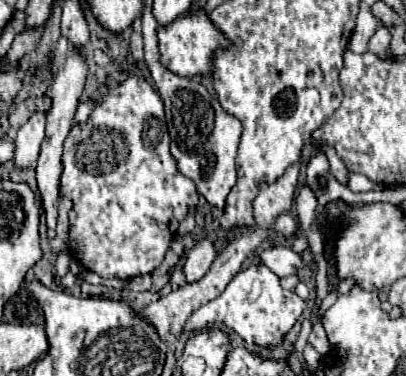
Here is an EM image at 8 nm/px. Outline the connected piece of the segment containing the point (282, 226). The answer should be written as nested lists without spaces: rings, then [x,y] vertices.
[[[280,214],[278,218],[276,218],[276,224],[274,224],[274,230],[278,232],[278,234],[282,234],[282,236],[294,236],[296,234],[296,220],[294,220],[294,216],[290,216],[290,214]]]

